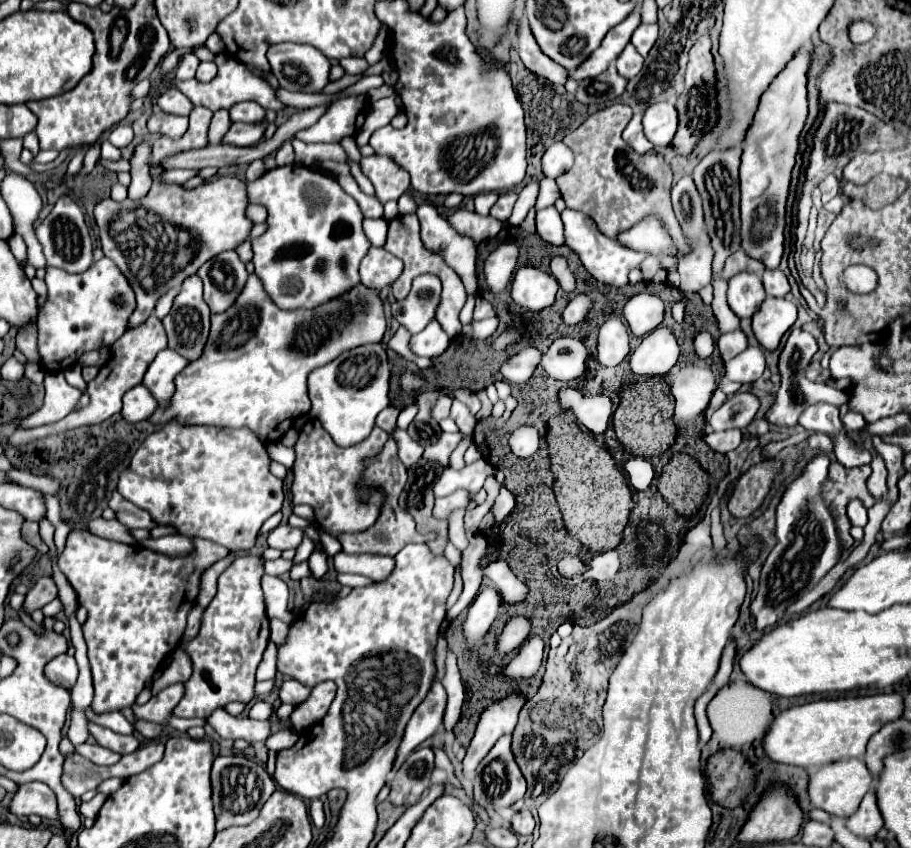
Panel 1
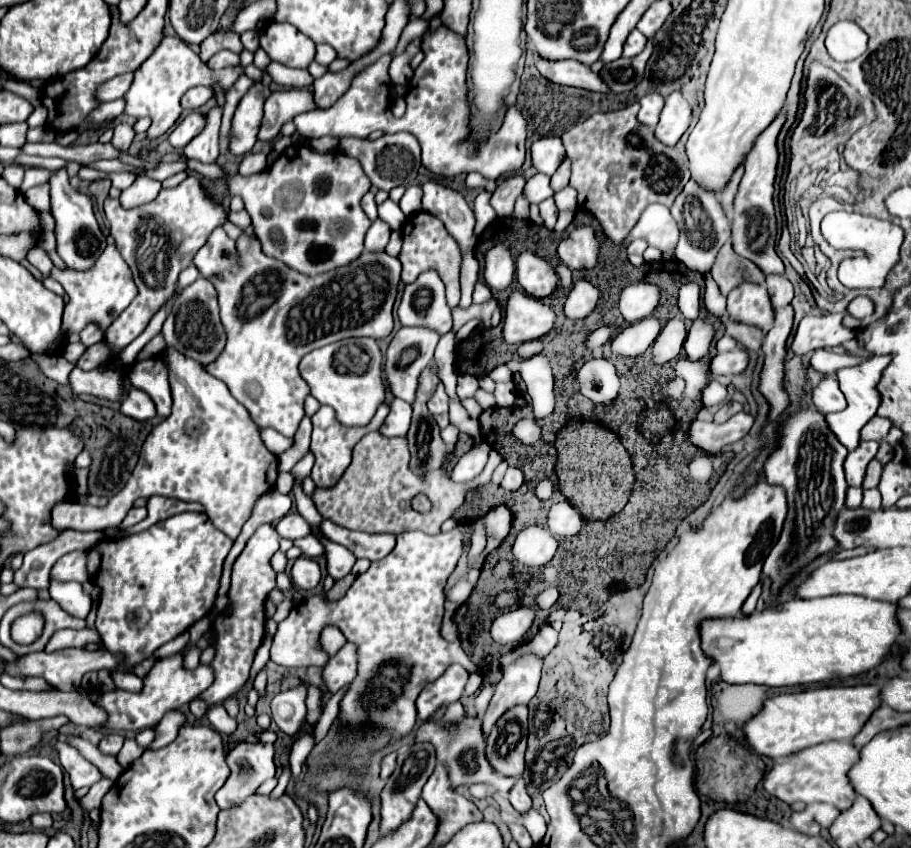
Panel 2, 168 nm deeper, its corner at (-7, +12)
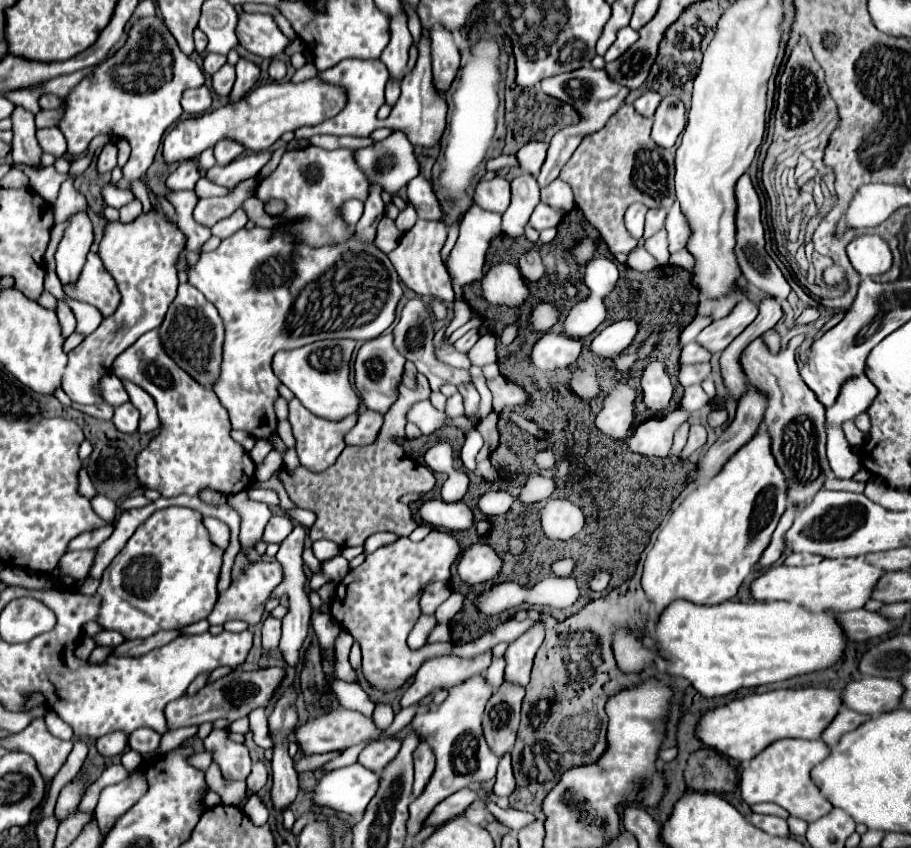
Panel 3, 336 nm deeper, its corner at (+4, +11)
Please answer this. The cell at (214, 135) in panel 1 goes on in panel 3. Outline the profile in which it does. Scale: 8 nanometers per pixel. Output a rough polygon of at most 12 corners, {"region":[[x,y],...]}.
{"region":[[184,162],[168,176],[170,190],[194,190],[196,162]]}

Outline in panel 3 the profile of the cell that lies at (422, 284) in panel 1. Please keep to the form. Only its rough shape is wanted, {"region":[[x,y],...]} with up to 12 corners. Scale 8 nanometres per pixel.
{"region":[[416,296],[402,308],[394,346],[432,390],[472,384],[468,370],[432,358],[432,314]]}

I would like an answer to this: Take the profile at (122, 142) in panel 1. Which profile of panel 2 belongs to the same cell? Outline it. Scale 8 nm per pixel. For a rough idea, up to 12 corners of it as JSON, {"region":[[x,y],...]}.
{"region":[[115,125],[111,143],[127,151],[133,137],[133,125]]}

